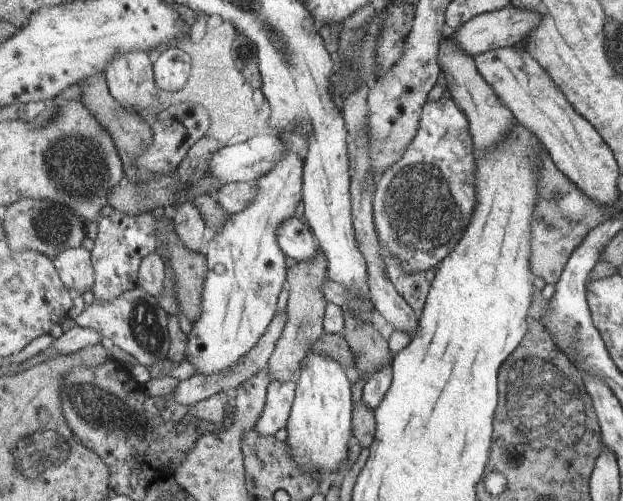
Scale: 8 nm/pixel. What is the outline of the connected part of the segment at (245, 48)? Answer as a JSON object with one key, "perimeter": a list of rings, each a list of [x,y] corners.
{"perimeter":[[[238,34],[233,42],[235,65],[244,78],[255,88],[262,88],[262,75],[259,69],[257,46],[246,36]]]}

